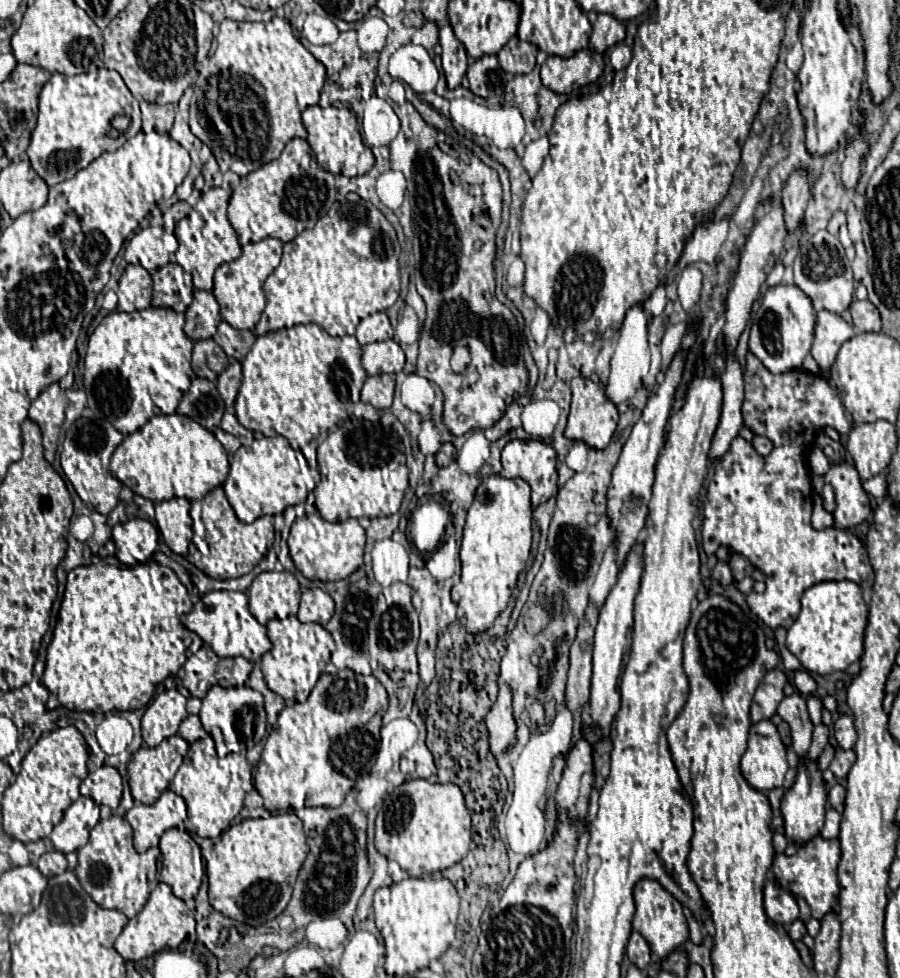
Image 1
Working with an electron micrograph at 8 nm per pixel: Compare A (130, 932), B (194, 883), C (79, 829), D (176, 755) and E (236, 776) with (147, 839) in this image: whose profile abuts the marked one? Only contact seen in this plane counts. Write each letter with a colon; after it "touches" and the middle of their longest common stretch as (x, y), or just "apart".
A: apart
B: touches (165, 831)
C: apart
D: touches (153, 801)
E: touches (183, 800)

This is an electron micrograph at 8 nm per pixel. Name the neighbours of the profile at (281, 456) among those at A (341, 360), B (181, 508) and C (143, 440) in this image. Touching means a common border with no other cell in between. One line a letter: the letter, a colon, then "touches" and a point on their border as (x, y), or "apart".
A: touches (293, 445)
B: apart
C: touches (228, 472)

